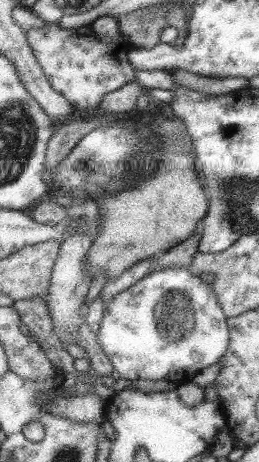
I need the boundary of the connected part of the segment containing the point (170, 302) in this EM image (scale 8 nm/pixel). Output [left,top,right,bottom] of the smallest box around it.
[96,265,228,384]

